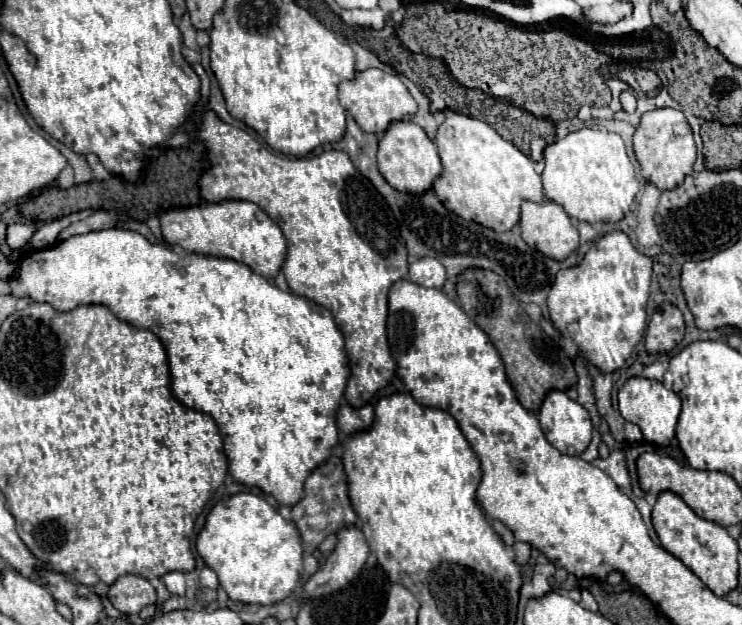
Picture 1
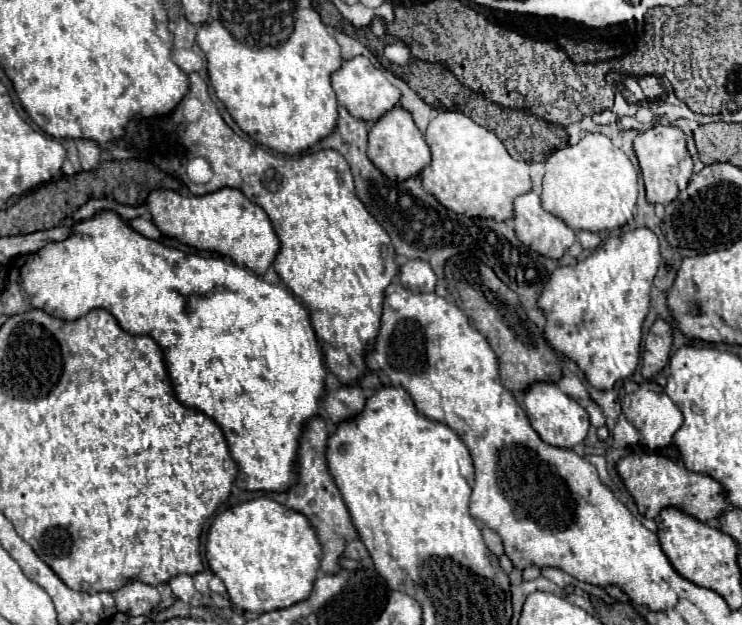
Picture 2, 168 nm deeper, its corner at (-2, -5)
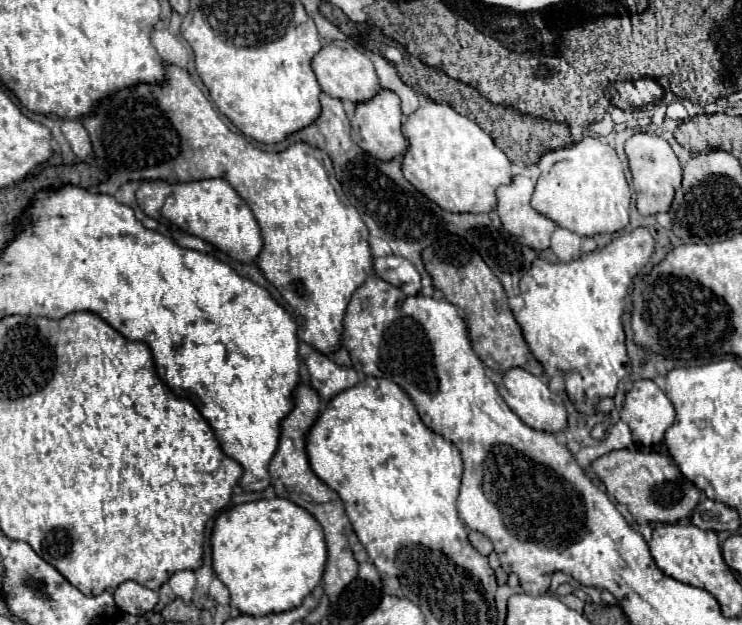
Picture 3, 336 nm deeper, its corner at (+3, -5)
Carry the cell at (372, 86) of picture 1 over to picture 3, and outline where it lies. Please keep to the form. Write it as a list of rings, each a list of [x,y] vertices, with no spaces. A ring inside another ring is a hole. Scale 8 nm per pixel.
[[[350,39],[347,40],[335,40],[327,46],[323,46],[315,58],[313,58],[313,72],[319,80],[319,86],[325,94],[333,96],[333,98],[339,98],[339,100],[349,100],[353,104],[359,104],[359,102],[367,102],[371,100],[373,96],[379,94],[381,90],[381,84],[379,84],[379,78],[377,78],[377,72],[367,56],[367,52],[371,52],[360,44],[353,42]]]

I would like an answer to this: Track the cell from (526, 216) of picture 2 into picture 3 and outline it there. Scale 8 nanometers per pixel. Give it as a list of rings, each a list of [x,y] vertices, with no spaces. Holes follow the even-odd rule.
[[[515,176],[511,184],[499,186],[497,212],[509,234],[517,236],[519,242],[525,242],[525,246],[539,252],[549,248],[549,240],[557,224],[531,208],[529,202],[533,186],[535,184],[525,176]]]

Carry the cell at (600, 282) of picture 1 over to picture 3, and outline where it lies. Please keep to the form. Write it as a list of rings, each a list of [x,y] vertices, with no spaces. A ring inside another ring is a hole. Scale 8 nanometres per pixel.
[[[635,228],[623,236],[617,236],[611,244],[601,250],[583,254],[579,260],[569,264],[551,264],[537,258],[529,268],[529,274],[521,278],[521,296],[525,308],[515,314],[517,322],[523,328],[525,340],[533,350],[533,356],[543,364],[547,376],[565,376],[565,390],[569,398],[581,412],[593,414],[595,404],[603,396],[615,396],[617,384],[631,372],[631,362],[625,348],[625,330],[623,330],[623,312],[625,298],[633,286],[633,278],[647,266],[655,250],[655,240],[647,228]]]

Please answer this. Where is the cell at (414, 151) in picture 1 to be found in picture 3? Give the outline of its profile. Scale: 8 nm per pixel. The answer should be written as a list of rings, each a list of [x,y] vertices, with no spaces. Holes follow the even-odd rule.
[[[381,90],[377,94],[377,98],[371,98],[369,102],[363,102],[363,104],[357,104],[357,110],[355,110],[355,118],[351,122],[353,126],[353,140],[375,160],[381,160],[381,162],[389,162],[393,160],[395,156],[401,156],[407,152],[409,148],[409,142],[407,138],[403,136],[401,132],[401,124],[403,124],[403,112],[401,112],[401,106],[399,106],[399,96],[395,92],[389,92],[389,90]]]

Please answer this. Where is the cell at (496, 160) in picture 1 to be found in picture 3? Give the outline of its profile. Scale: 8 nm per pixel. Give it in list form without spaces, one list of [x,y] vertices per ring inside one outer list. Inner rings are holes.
[[[429,100],[405,118],[403,134],[409,140],[403,174],[421,194],[447,212],[483,214],[497,208],[495,190],[513,180],[513,164],[473,120],[461,116],[449,104]]]

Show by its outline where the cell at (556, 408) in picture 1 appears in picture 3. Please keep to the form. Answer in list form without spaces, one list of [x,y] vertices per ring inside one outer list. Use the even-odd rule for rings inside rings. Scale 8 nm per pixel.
[[[513,368],[509,372],[503,374],[503,382],[499,384],[499,394],[505,398],[505,402],[509,404],[509,408],[531,428],[535,430],[541,430],[541,432],[551,432],[551,434],[557,434],[557,432],[565,432],[567,430],[567,424],[569,424],[569,414],[567,414],[567,408],[563,404],[563,400],[551,392],[547,388],[547,384],[529,374],[527,370],[523,368]]]

